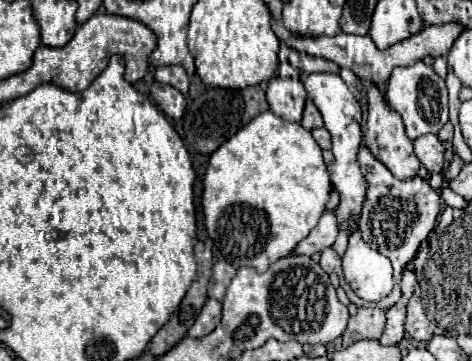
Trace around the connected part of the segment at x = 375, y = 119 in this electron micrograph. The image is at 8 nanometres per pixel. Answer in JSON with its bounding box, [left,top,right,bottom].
[364,86,420,180]

